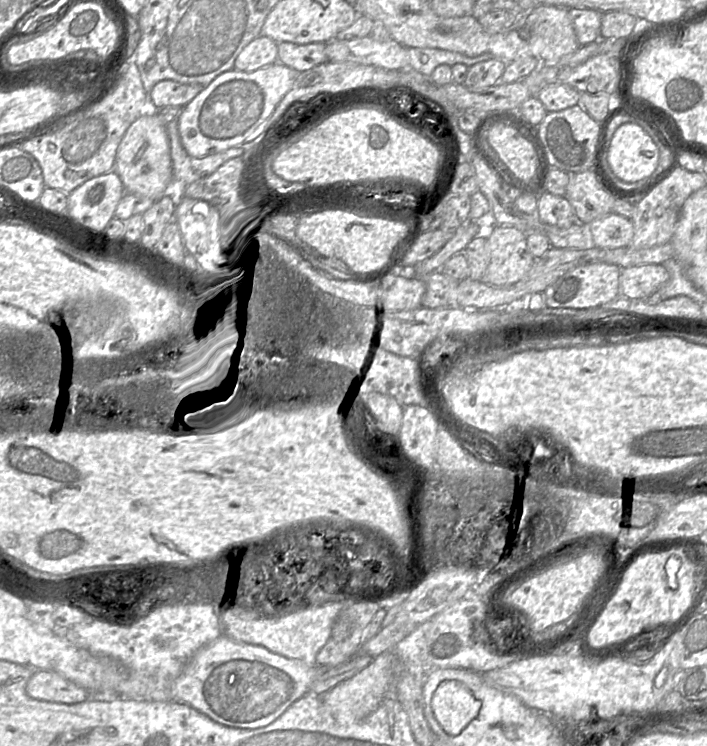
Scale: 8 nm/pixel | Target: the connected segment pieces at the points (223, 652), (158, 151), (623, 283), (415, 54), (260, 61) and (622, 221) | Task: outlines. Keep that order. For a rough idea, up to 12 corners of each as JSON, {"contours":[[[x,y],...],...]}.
{"contours":[[[221,635],[172,700],[253,730],[309,693],[321,669]],[[159,114],[126,131],[110,172],[126,192],[159,200],[172,179]],[[662,264],[621,268],[620,295],[648,297],[669,279]],[[408,48],[407,66],[430,77],[442,64],[468,67],[493,58],[439,48]],[[259,35],[234,69],[252,72],[278,60],[277,42]],[[611,212],[586,223],[596,247],[629,246],[629,218]]]}

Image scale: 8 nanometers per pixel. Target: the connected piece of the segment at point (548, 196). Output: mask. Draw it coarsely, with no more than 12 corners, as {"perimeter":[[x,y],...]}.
{"perimeter":[[546,191],[538,196],[542,222],[568,228],[576,221],[565,196]]}

